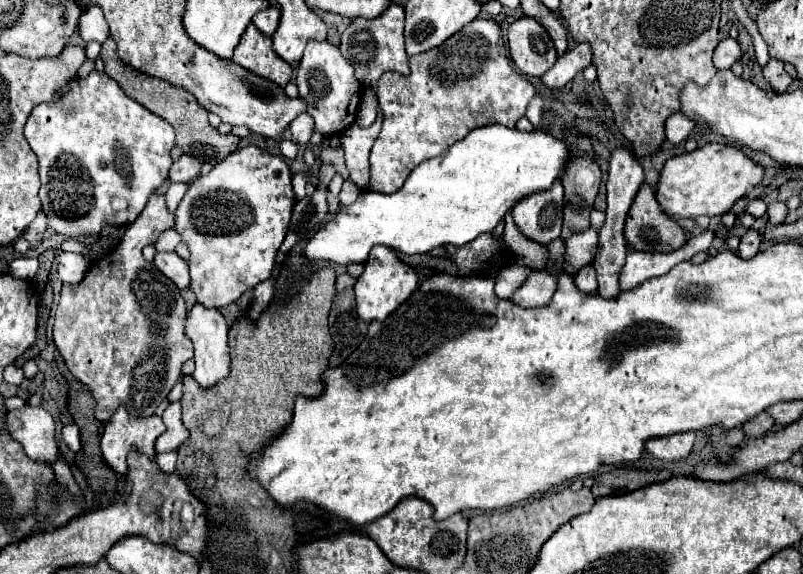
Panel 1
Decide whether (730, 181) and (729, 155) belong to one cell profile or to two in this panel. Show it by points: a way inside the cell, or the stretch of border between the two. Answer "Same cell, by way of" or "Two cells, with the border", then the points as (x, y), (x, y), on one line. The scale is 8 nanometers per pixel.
Same cell, by way of (731, 168)

